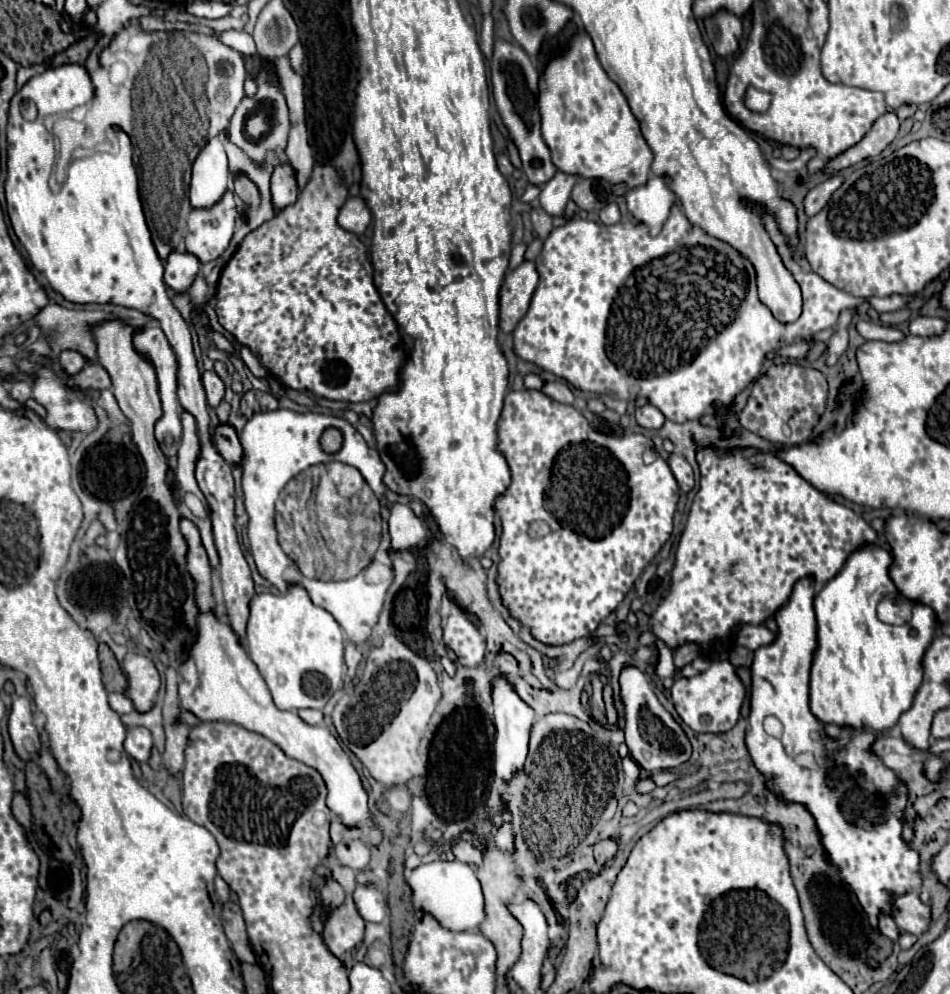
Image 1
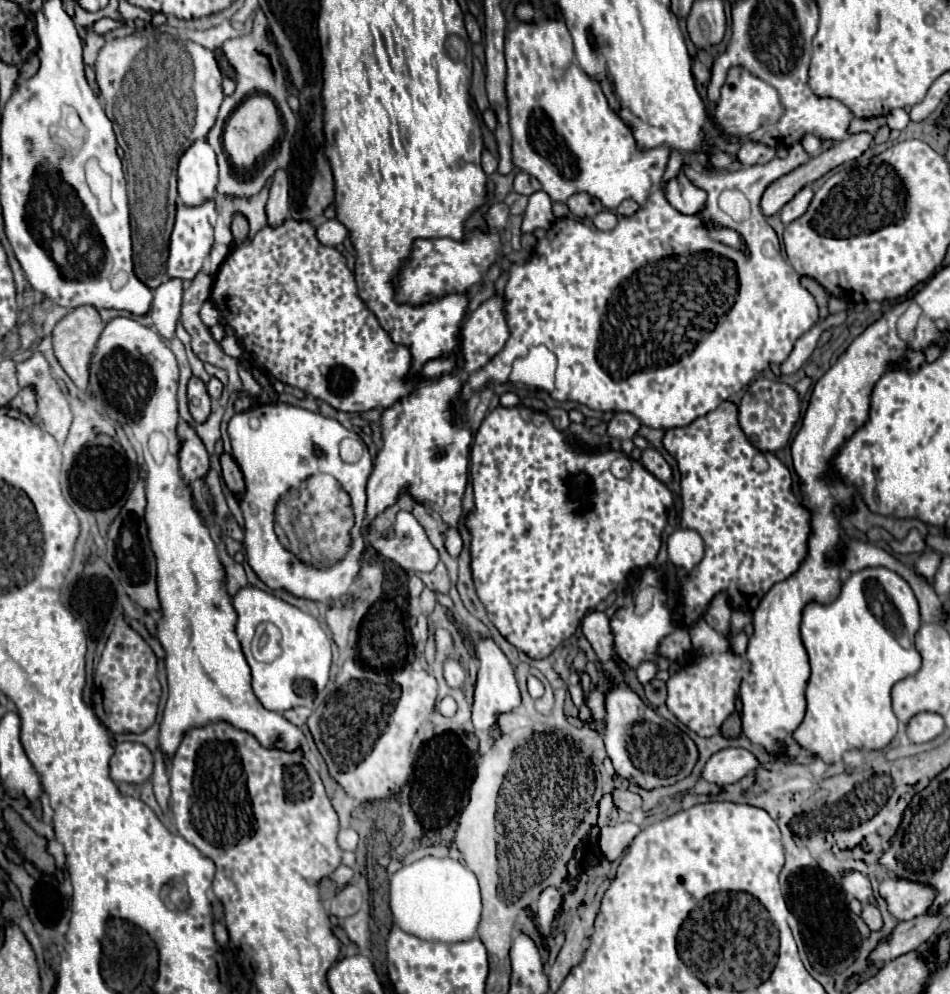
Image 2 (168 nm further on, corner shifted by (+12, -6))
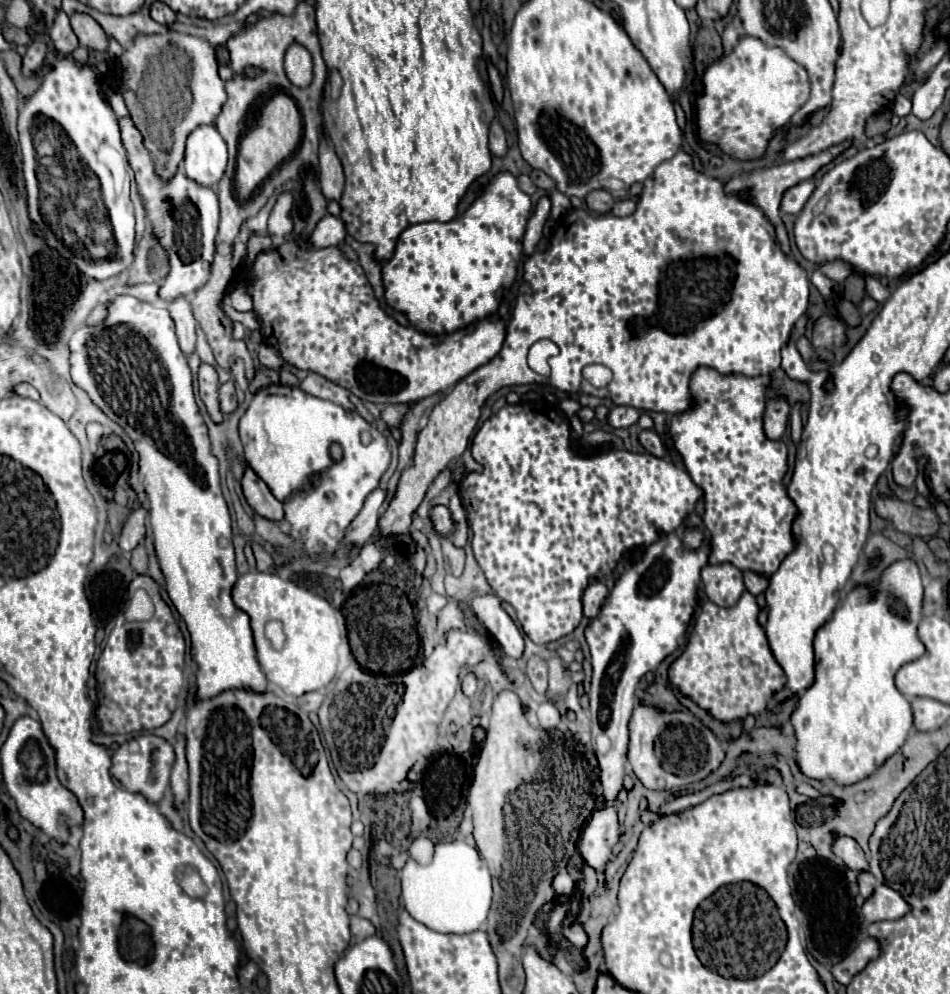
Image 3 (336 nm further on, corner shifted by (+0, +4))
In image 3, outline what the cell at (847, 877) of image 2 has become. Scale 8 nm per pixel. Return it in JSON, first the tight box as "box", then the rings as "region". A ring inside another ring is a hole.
{"box":[834,838,868,874],"region":[[[838,838],[834,842],[834,852],[836,852],[836,856],[840,856],[840,860],[846,864],[846,868],[854,870],[856,874],[868,872],[868,858],[866,858],[864,850],[856,844],[856,840]]]}

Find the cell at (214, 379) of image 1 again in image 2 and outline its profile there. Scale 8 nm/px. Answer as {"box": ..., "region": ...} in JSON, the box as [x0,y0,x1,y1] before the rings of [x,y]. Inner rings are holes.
{"box":[188,376,210,424],"region":[[[192,376],[188,382],[188,408],[198,424],[206,422],[210,416],[210,396],[206,392],[206,384],[196,376]]]}

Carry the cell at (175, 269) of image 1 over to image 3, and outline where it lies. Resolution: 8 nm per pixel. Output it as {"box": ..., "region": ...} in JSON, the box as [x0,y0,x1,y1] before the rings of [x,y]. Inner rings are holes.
{"box":[166,298,196,354],"region":[[[178,298],[178,300],[172,300],[166,304],[174,324],[176,324],[176,336],[178,336],[178,342],[180,342],[180,348],[184,354],[190,354],[196,350],[196,334],[194,334],[194,326],[196,326],[196,320],[194,320],[194,314],[192,314],[192,308],[190,308],[190,302],[188,298]]]}

